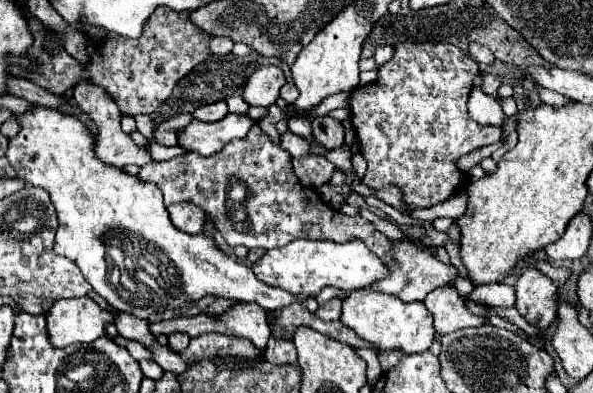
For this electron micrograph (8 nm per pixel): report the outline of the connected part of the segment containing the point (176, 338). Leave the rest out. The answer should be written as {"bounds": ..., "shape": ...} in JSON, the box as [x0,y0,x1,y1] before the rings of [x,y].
{"bounds":[167,332,191,352],"shape":[[[173,332],[173,334],[167,336],[167,340],[169,340],[169,348],[175,350],[175,352],[185,350],[189,346],[189,342],[191,342],[191,338],[187,334],[183,334],[183,332]]]}

